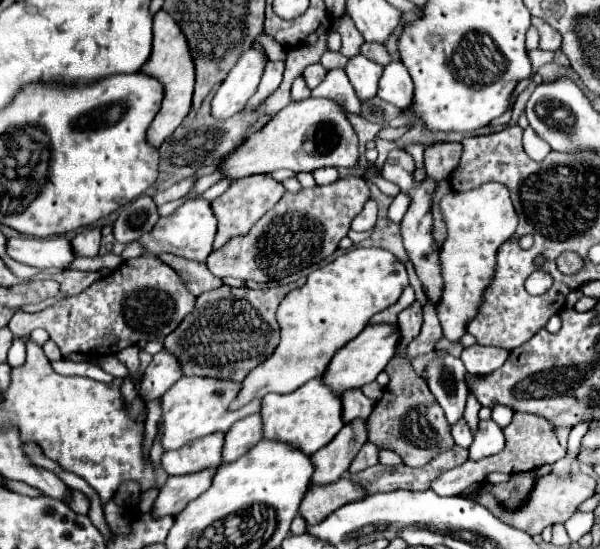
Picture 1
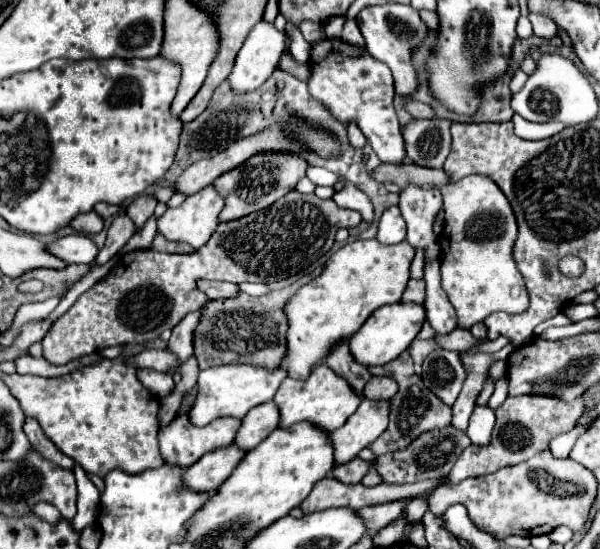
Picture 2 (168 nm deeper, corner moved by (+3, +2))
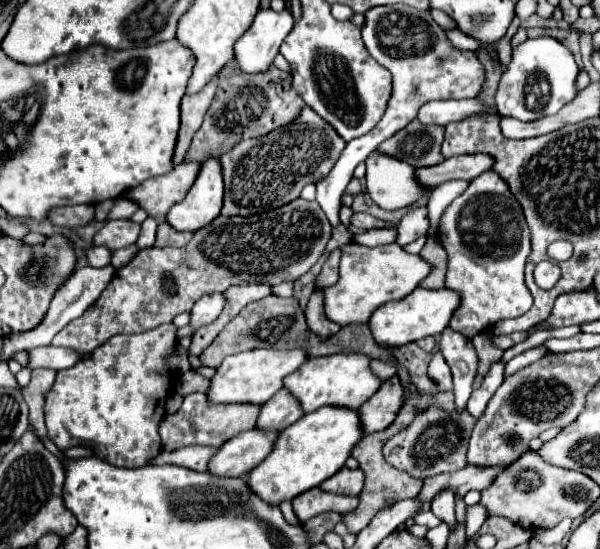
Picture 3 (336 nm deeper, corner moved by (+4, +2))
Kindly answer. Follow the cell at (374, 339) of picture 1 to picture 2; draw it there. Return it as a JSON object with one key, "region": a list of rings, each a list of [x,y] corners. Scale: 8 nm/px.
{"region":[[[391,304],[391,306],[381,306],[371,314],[371,318],[359,328],[349,338],[349,348],[351,356],[355,358],[357,364],[361,366],[383,366],[391,360],[395,360],[403,350],[409,348],[409,344],[415,340],[421,324],[425,320],[425,310],[423,306],[417,304]]]}

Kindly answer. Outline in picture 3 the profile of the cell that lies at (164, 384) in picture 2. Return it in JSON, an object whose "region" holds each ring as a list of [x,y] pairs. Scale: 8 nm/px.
{"region":[[[190,394],[184,398],[184,404],[176,414],[170,414],[160,422],[162,448],[164,450],[178,450],[178,448],[192,446],[192,444],[220,448],[232,436],[236,436],[244,430],[252,430],[256,426],[258,414],[260,414],[258,404],[230,404],[230,406],[210,404],[206,394]]]}

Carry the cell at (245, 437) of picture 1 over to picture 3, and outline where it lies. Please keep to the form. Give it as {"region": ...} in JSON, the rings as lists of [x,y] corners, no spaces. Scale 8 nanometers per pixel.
{"region":[[[282,388],[270,402],[262,404],[260,416],[258,416],[258,428],[270,428],[270,430],[284,430],[286,426],[298,422],[302,418],[302,406],[290,390]]]}

